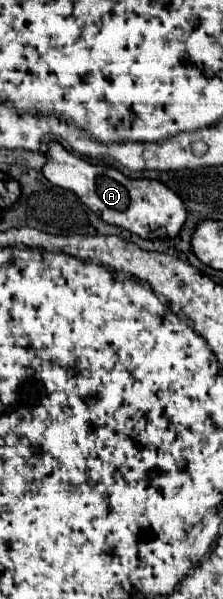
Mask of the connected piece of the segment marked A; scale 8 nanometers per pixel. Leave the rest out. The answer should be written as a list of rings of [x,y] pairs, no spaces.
[[[50,143],[48,163],[42,173],[52,185],[74,191],[80,201],[106,223],[128,229],[142,239],[150,239],[150,233],[160,227],[166,227],[170,237],[178,237],[180,229],[188,219],[182,199],[160,181],[128,178],[113,167],[88,163],[82,157],[66,151],[60,143]]]

